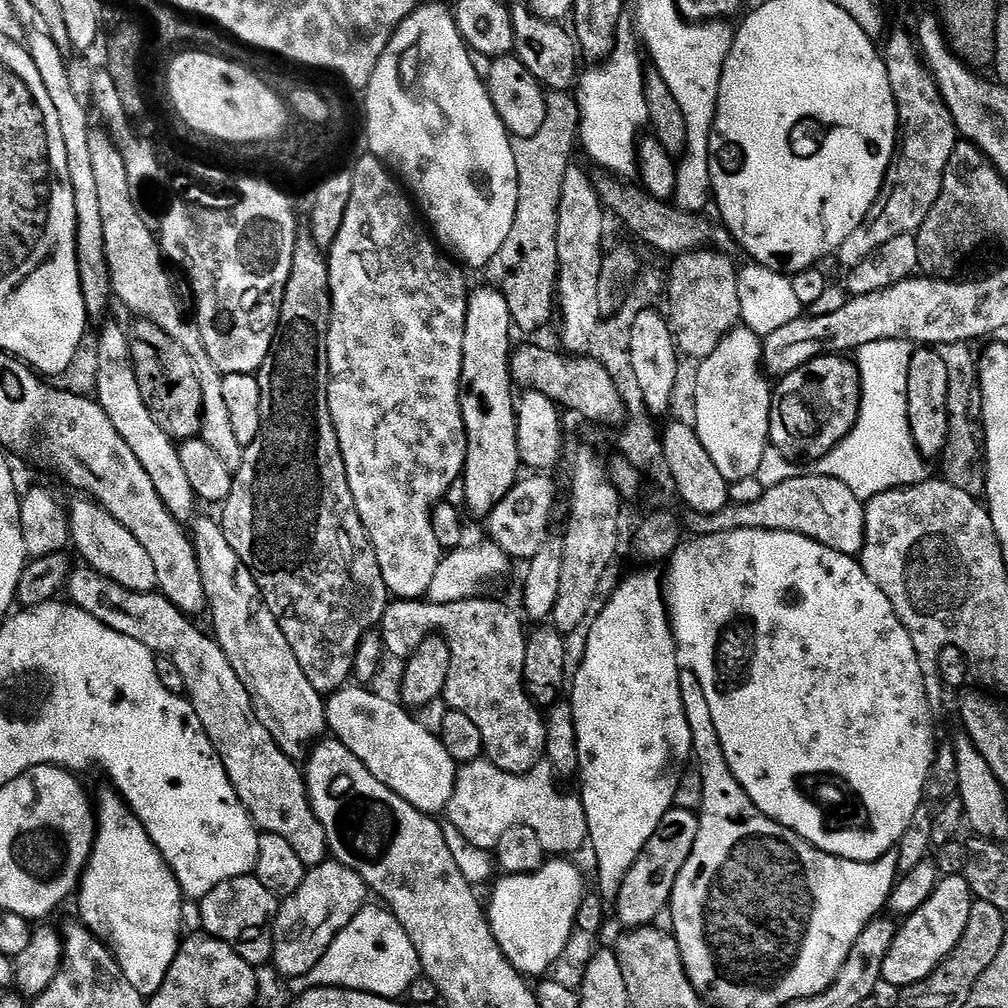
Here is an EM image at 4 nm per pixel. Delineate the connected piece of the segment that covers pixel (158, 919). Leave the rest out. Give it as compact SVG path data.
M118 824L114 828L114 835L104 833L98 849L93 850L91 871L84 873L81 879L78 897L83 927L106 942L119 961L126 982L130 982L130 986L134 986L141 996L151 998L159 993L174 958L181 952L180 919L184 916L184 908L180 905L182 887L175 872L164 861L163 853L154 846L147 829L135 827L123 828Z

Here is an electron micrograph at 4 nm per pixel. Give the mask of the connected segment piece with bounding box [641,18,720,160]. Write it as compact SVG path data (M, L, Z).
M681 18L666 24L644 24L644 38L641 43L650 52L655 62L655 71L666 82L671 96L682 110L684 124L687 126L687 154L694 160L702 160L708 155L708 134L715 115L720 56L718 52L716 54L718 42L712 37L709 26L694 21L698 20Z

